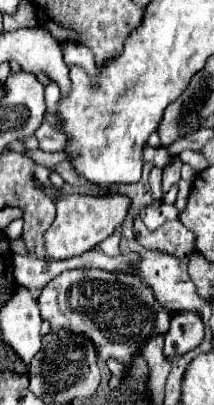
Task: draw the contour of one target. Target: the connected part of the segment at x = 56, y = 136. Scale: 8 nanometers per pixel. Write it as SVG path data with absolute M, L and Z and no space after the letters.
M43 121L35 133L41 151L63 151L67 137L49 121Z

